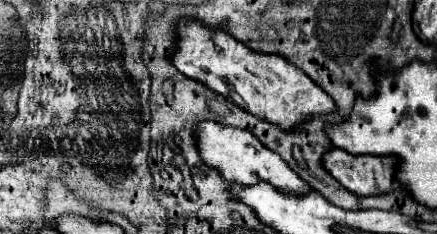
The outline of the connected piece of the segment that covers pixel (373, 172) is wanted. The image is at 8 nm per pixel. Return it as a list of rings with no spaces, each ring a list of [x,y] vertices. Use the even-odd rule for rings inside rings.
[[[331,148],[323,154],[323,168],[349,192],[355,196],[373,196],[393,190],[395,186],[395,166],[397,160],[393,156],[351,156],[341,148]]]

